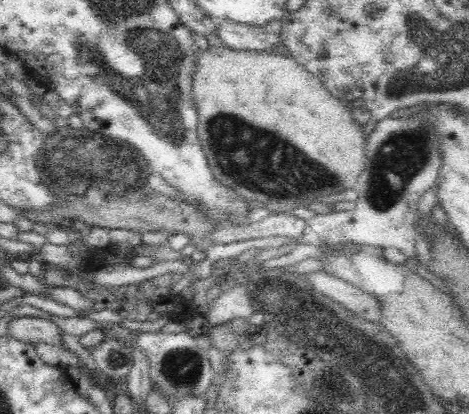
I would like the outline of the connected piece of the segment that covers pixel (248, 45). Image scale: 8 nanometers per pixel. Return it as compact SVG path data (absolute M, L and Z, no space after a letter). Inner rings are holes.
M229 20L217 21L217 24L216 33L221 41L234 50L273 52L282 42L279 20L264 26L247 26Z

